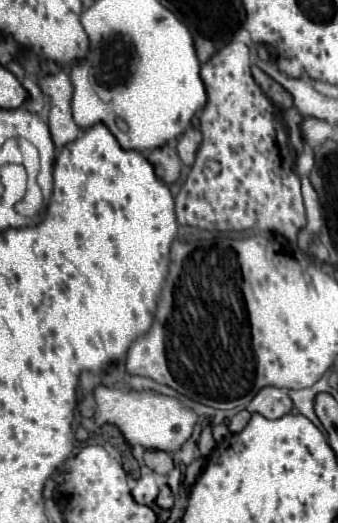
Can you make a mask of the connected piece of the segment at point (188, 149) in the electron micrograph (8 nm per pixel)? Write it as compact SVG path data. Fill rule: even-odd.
M187 129L181 137L179 137L179 141L177 141L177 153L179 153L179 157L181 157L181 161L185 163L185 165L193 165L193 161L195 161L195 153L197 153L197 149L199 149L199 143L201 143L201 131L199 129Z

